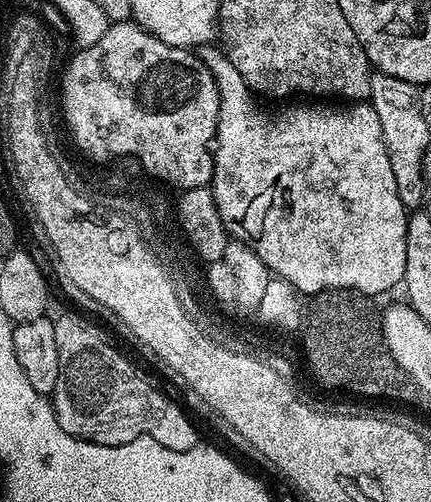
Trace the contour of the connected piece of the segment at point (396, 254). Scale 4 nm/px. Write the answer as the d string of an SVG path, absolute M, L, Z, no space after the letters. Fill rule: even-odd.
M204 46L198 49L197 55L201 58L201 62L205 62L205 66L209 66L209 70L213 74L213 78L217 82L217 92L219 94L219 113L217 114L217 130L215 131L215 143L213 151L215 154L215 173L211 176L209 185L212 194L217 202L217 212L221 214L221 222L225 226L228 237L241 241L242 244L248 244L257 254L257 258L261 258L261 262L265 262L265 266L276 277L279 276L280 281L286 282L290 287L294 288L300 294L310 294L312 292L323 292L326 288L353 288L356 292L363 292L369 297L379 298L382 292L387 292L390 288L398 289L403 282L405 274L405 238L407 237L407 218L409 215L408 208L403 205L401 198L397 194L397 178L393 178L393 165L389 162L389 150L385 150L385 142L381 132L381 121L377 118L377 110L373 110L373 106L369 102L351 102L346 106L335 106L339 108L314 108L311 104L295 104L292 108L283 108L280 112L266 112L257 99L256 93L251 91L251 87L245 82L245 78L241 78L241 70L237 70L237 66L233 66L233 62L229 62L227 53L219 46Z

